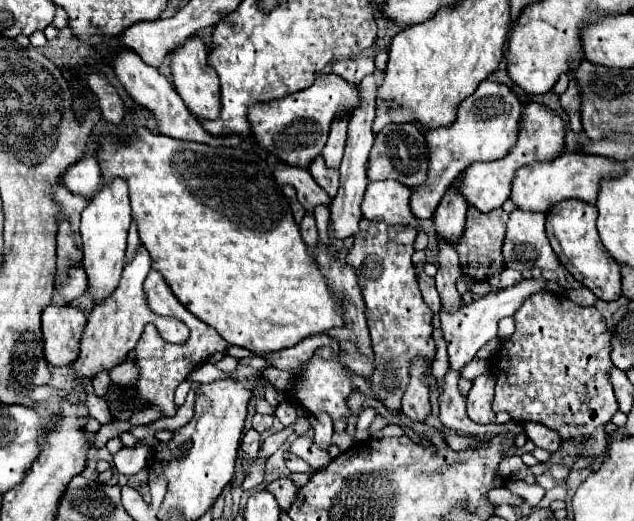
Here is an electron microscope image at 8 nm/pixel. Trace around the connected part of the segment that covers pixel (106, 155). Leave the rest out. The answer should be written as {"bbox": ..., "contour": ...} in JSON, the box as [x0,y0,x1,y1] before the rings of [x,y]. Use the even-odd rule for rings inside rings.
{"bbox":[97,128,345,354],"contour":[[[141,128],[135,132],[135,136],[127,144],[117,142],[109,136],[103,138],[101,148],[97,152],[97,160],[101,164],[101,172],[103,172],[105,182],[109,182],[109,178],[113,178],[113,176],[123,176],[123,180],[127,182],[129,194],[131,194],[133,218],[137,222],[139,238],[141,238],[143,246],[147,248],[147,252],[151,254],[151,266],[163,274],[163,278],[169,282],[171,290],[183,302],[183,306],[191,314],[195,314],[199,320],[203,320],[205,324],[215,328],[221,334],[221,338],[225,338],[229,344],[253,350],[257,354],[269,354],[269,352],[277,352],[283,348],[291,348],[309,336],[325,334],[331,328],[345,326],[345,320],[343,320],[345,304],[337,296],[333,296],[333,292],[329,290],[329,284],[327,284],[323,270],[313,260],[311,252],[307,250],[307,244],[301,238],[301,230],[299,230],[295,218],[291,216],[291,208],[289,208],[287,198],[283,196],[281,186],[275,182],[273,172],[263,158],[259,158],[257,154],[249,154],[241,148],[233,148],[233,146],[209,146],[209,144],[201,144],[201,142],[175,140],[175,138],[169,138],[163,134],[153,134],[147,128]]]}

